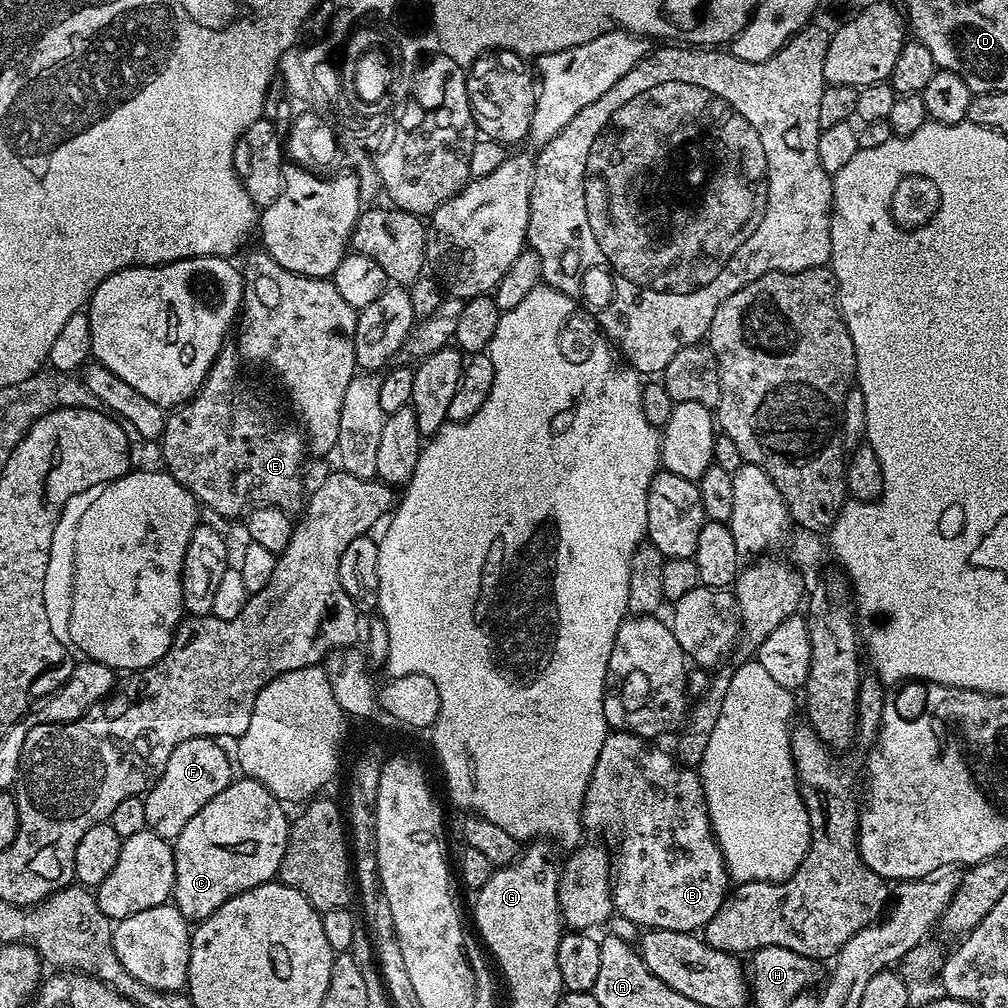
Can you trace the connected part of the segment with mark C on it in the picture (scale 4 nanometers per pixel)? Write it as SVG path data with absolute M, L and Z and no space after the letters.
M247 778L233 779L232 783L222 790L186 826L182 826L182 834L174 841L174 890L172 900L176 909L190 922L205 920L218 906L222 906L239 892L256 888L260 884L270 884L277 879L282 858L286 854L290 816L287 816L285 805L272 795L266 786L256 780Z

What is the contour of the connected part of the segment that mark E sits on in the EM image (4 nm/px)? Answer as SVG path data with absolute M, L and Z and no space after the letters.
M225 346L220 349L216 360L213 361L208 371L208 376L204 379L204 385L196 391L196 395L192 399L179 405L175 410L167 413L164 421L164 435L158 441L160 452L164 455L163 467L178 482L182 482L182 486L186 486L186 490L192 492L192 496L205 509L213 508L220 516L240 516L243 517L253 506L267 506L269 508L282 508L285 510L299 509L306 500L306 488L304 492L304 484L300 481L300 471L304 468L304 452L306 453L306 437L295 423L287 424L284 420L279 420L246 385L240 381L240 376L236 373L236 360L238 361L238 352L235 347Z

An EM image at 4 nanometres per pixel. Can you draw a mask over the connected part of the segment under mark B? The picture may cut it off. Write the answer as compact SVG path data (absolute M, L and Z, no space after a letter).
M609 731L606 742L602 742L602 751L598 754L598 762L594 766L594 774L590 774L590 782L586 786L584 807L582 809L582 824L585 829L592 832L613 832L616 835L616 856L614 852L614 871L612 874L612 906L617 917L629 920L632 924L641 924L640 928L660 929L662 931L690 932L702 930L722 906L724 897L730 891L730 877L728 868L720 853L716 835L712 833L712 823L708 817L708 807L704 791L700 785L700 777L691 767L685 766L676 759L671 751L663 752L655 748L655 743L649 742L643 736L635 736L633 732Z

